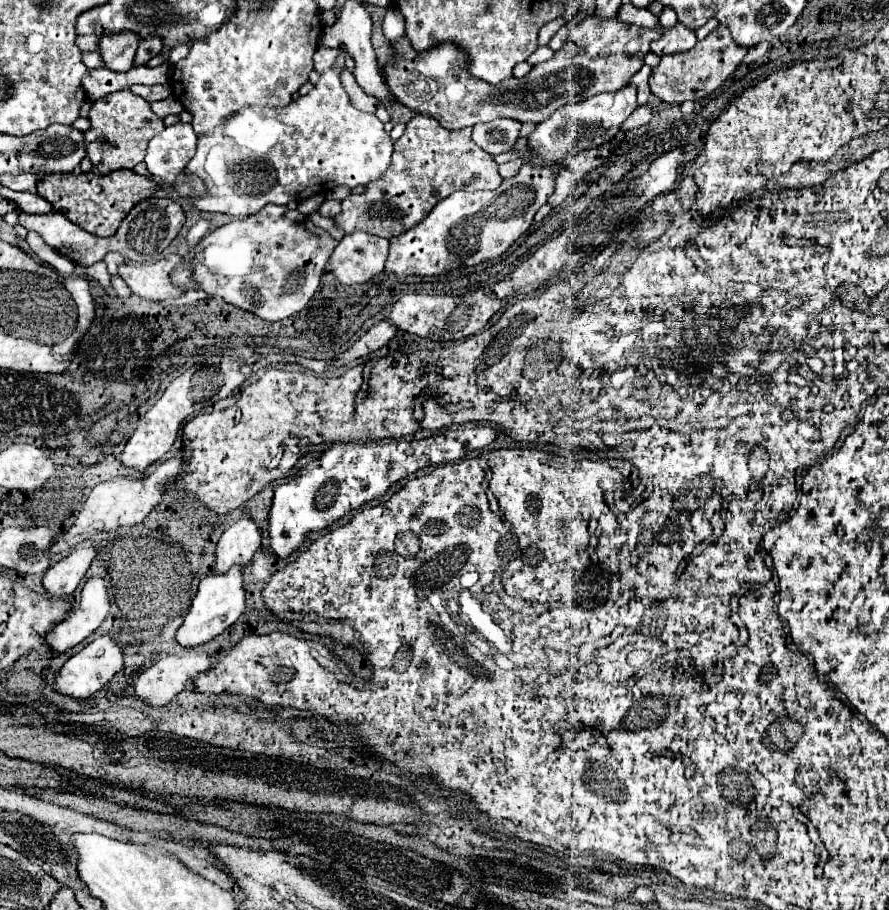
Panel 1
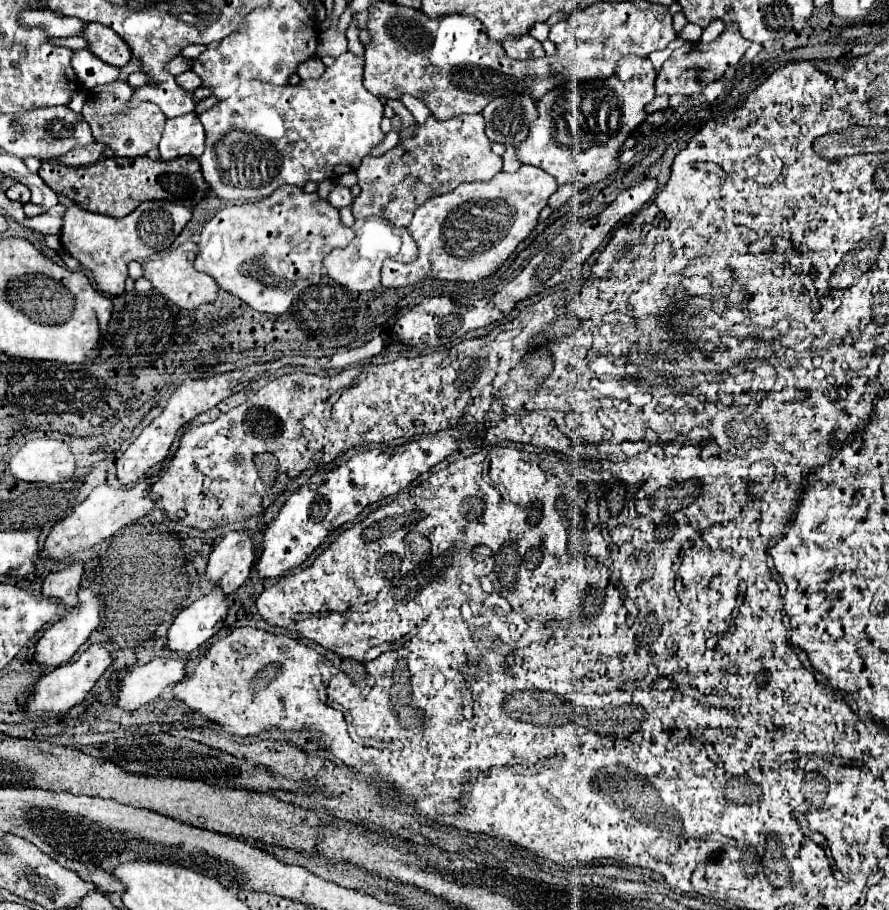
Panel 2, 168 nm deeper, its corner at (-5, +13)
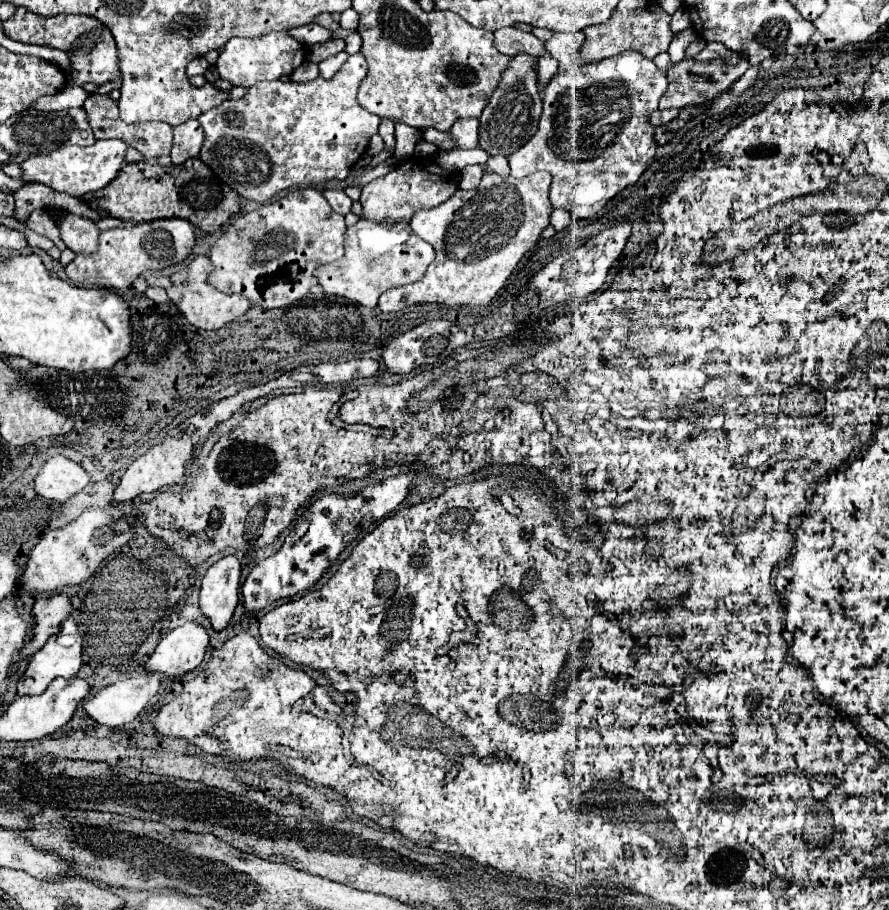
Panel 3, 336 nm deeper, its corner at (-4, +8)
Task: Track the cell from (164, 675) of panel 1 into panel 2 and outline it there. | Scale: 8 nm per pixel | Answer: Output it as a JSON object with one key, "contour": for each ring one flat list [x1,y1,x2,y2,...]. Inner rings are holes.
{"contour":[[157,657,141,667,135,667,123,681,117,705,125,711,139,709,145,703,155,701,167,687,179,683,185,677,187,661]]}

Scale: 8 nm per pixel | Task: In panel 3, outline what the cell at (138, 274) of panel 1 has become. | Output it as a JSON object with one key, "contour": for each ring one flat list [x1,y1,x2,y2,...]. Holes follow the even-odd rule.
{"contour":[[196,256,190,262,190,272,188,270,180,270,176,274,170,276,172,280,172,288,168,288,168,296,170,300,180,308,180,312,186,316,186,320,202,330,220,330,222,326,238,320,240,316,244,316,250,308,252,302,240,294,222,294,216,288,212,288,208,284,208,274,212,272,212,262,206,256]]}

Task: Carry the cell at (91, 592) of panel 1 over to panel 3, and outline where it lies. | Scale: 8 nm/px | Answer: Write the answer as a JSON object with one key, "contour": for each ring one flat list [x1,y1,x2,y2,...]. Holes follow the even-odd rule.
{"contour":[[70,616,62,630,52,636,42,650,38,650,30,660,28,660,28,668,22,676,22,680,18,682,18,696,38,696,42,694,48,684,54,680,54,678,72,678,76,676,76,672,80,670,82,666,82,636,78,632,78,626,74,622,74,618]]}

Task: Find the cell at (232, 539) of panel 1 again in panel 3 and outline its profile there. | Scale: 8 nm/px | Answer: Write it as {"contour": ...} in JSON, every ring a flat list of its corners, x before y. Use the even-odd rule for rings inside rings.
{"contour":[[226,556,202,578,200,590,200,610,210,620,216,632,224,630,238,606,238,588,240,588,240,562,236,556]]}

